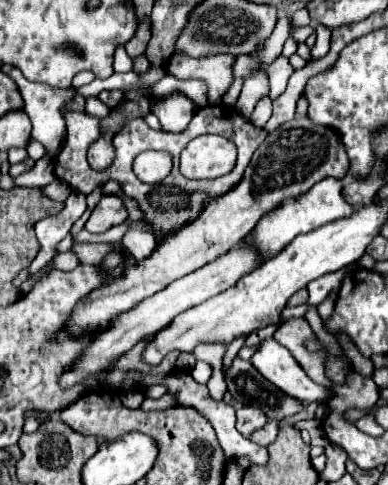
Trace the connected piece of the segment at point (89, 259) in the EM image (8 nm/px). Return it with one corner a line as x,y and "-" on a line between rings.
86,242
86,244
74,244
70,248
70,252
74,252
82,264
96,266
102,260
102,256
106,252
110,252
110,248
112,248
110,244
92,244
92,242

